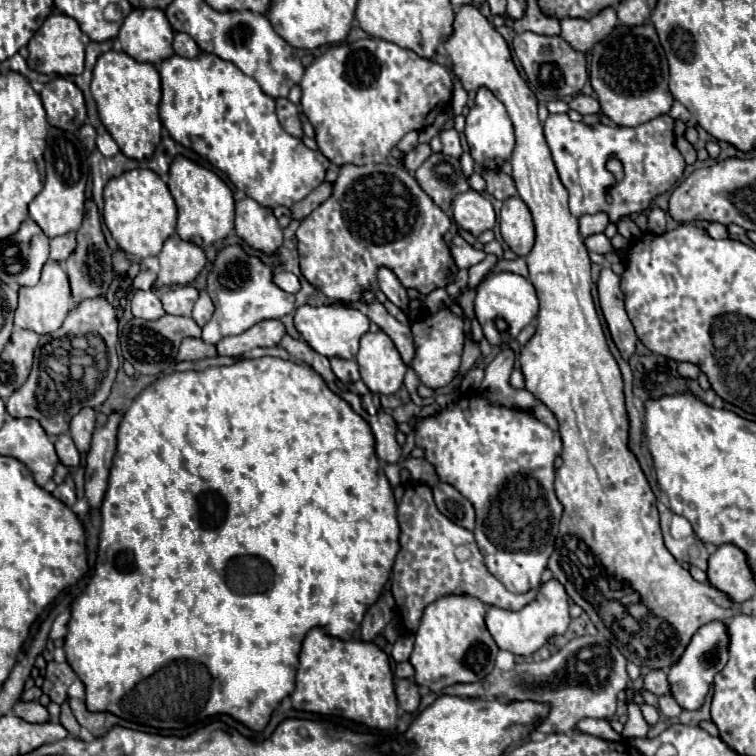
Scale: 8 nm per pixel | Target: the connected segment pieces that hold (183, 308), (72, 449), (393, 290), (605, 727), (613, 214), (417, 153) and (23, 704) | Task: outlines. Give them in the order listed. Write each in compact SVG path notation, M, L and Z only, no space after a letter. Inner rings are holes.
M178 285L178 287L172 287L172 291L162 293L160 299L162 299L166 313L170 313L170 315L190 315L198 295L200 295L200 291L196 287Z
M60 433L60 435L54 435L52 437L54 445L56 445L56 453L60 457L60 461L66 465L66 467L78 467L80 463L80 453L72 441L72 437L68 433Z
M380 267L378 273L376 273L376 277L378 277L378 289L380 289L394 305L398 305L400 309L404 309L410 317L414 317L414 315L418 313L418 311L410 311L410 309L408 309L406 289L404 289L404 285L400 283L400 279L394 275L392 269Z
M580 719L576 723L576 729L586 733L586 735L592 735L592 737L598 737L598 739L606 739L606 741L620 739L620 735L604 719Z
M550 113L544 121L544 137L552 151L558 175L570 193L570 213L574 217L606 211L610 221L620 221L630 213L648 211L654 197L672 189L686 167L674 143L674 119L668 115L654 117L636 127L618 127L576 123L568 113ZM610 157L616 157L622 163L624 179L618 183L606 169ZM608 185L614 185L610 201L604 193Z
M418 145L416 149L412 149L410 153L406 153L406 157L404 157L404 165L408 167L408 171L416 171L428 157L432 155L432 151L430 151L430 145Z
M18 701L12 707L12 713L24 721L48 721L50 715L46 711L46 707L42 707L36 701Z

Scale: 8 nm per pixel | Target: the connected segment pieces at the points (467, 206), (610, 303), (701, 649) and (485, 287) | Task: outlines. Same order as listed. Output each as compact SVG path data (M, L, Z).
M470 189L454 197L454 221L460 229L478 237L484 231L494 229L496 213L492 203L482 193Z
M604 267L600 273L598 295L600 295L600 307L608 323L608 329L612 333L612 339L618 351L622 353L622 357L630 359L630 355L636 351L638 337L624 311L624 293L620 293L620 277L610 267Z
M710 621L692 635L692 639L690 639L688 647L682 651L680 659L668 669L670 693L682 709L698 711L704 705L704 699L710 691L714 675L718 675L724 669L724 665L728 663L728 643L730 643L730 637L728 637L726 623Z
M498 271L484 275L484 279L476 289L474 307L476 307L476 317L490 345L508 345L532 321L532 317L536 317L538 297L534 285L526 277L510 271Z

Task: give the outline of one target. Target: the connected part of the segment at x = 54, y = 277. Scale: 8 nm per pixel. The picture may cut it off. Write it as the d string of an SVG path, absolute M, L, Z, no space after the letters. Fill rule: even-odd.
M52 259L46 261L46 265L42 267L40 281L34 287L20 287L18 295L20 295L20 299L18 299L18 309L14 313L14 325L22 327L22 329L32 329L40 335L56 331L64 323L64 319L72 307L68 275L62 269L62 265Z

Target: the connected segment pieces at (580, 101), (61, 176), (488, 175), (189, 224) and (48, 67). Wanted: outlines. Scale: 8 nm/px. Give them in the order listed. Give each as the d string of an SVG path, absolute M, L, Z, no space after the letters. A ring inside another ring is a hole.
M578 93L578 95L568 103L568 107L574 109L574 111L578 111L578 113L582 113L582 115L590 115L590 113L598 113L598 111L600 111L598 101L592 99L592 97L588 97L588 95L582 95L582 93Z
M50 127L46 137L44 161L46 161L46 183L44 189L30 203L30 217L44 231L44 235L52 239L70 231L78 231L80 227L86 201L84 189L88 181L88 157L84 147L70 131Z
M484 169L482 175L484 175L486 183L488 183L486 191L490 195L494 195L496 199L504 201L504 199L516 195L516 187L514 187L514 181L512 181L510 175L506 175L502 171L494 171L494 169Z
M178 155L170 165L168 187L178 207L176 231L184 241L192 241L200 247L208 247L214 241L224 239L234 229L232 189L214 171Z
M50 13L48 19L42 23L42 27L34 33L34 37L26 45L28 49L28 67L32 71L44 73L44 75L80 75L84 71L84 43L82 43L82 31L76 23L76 19L64 15L64 13Z

